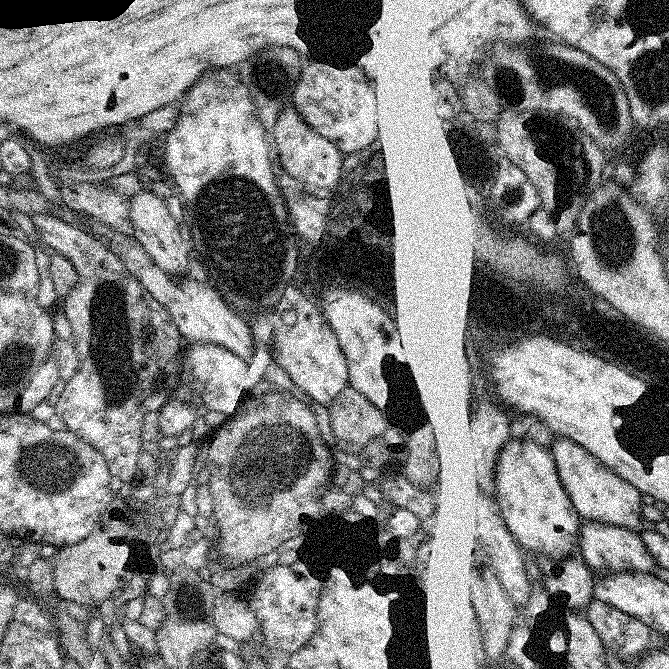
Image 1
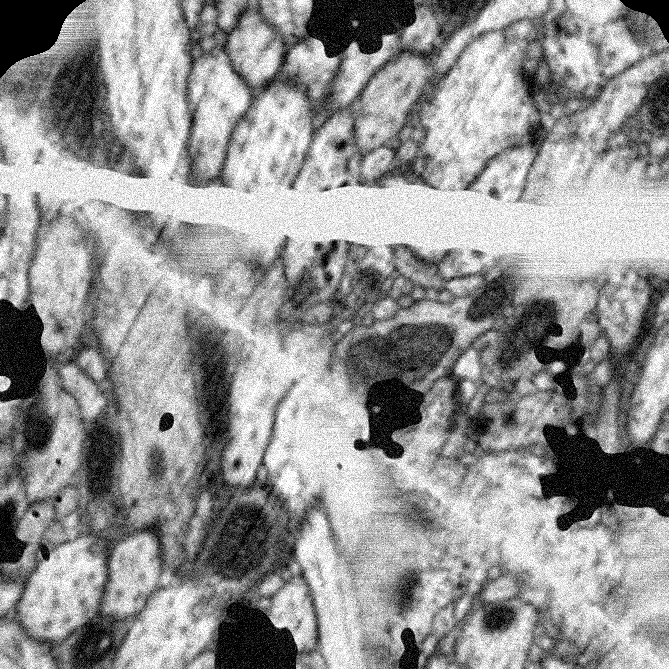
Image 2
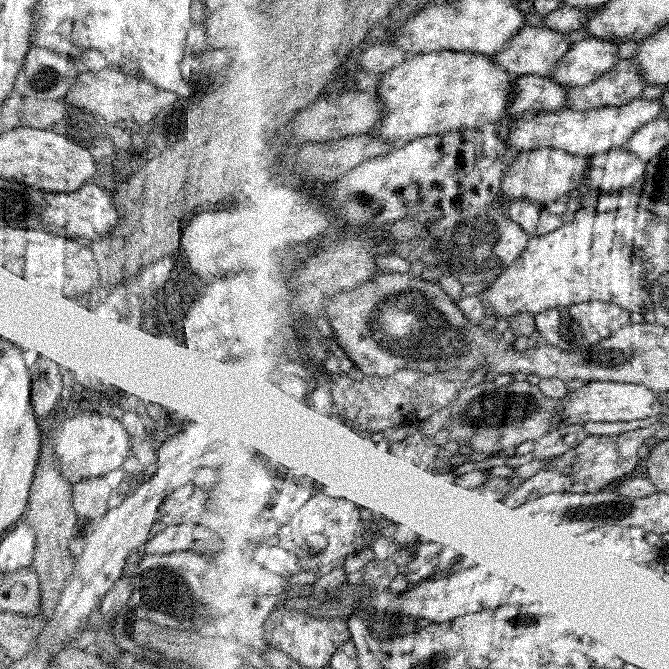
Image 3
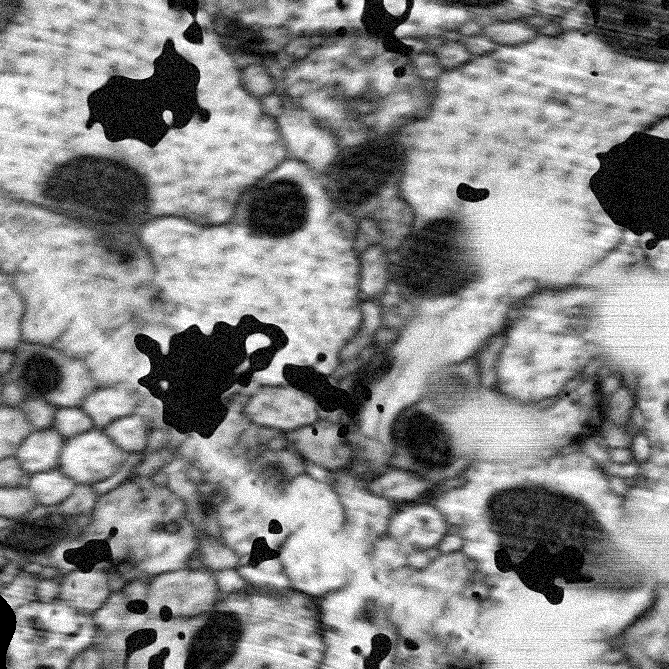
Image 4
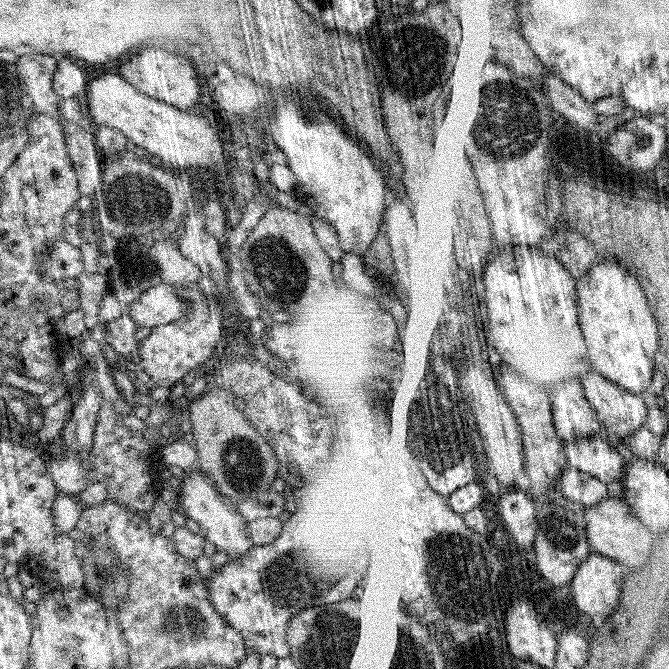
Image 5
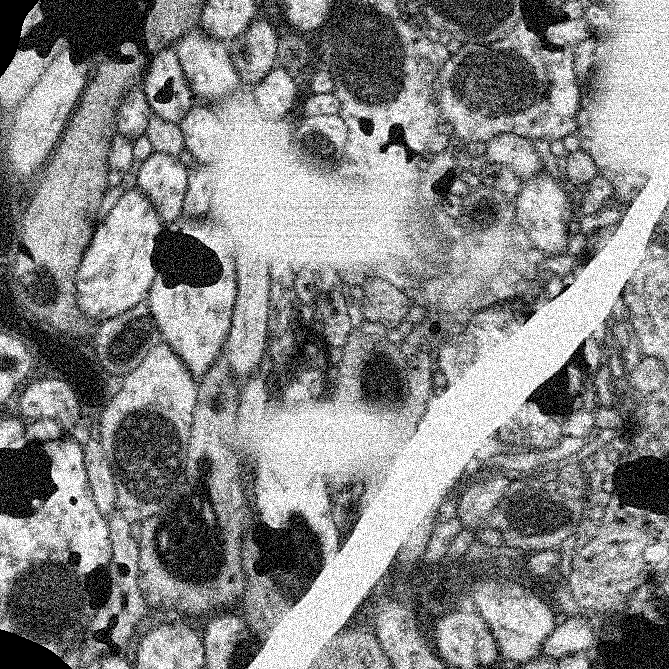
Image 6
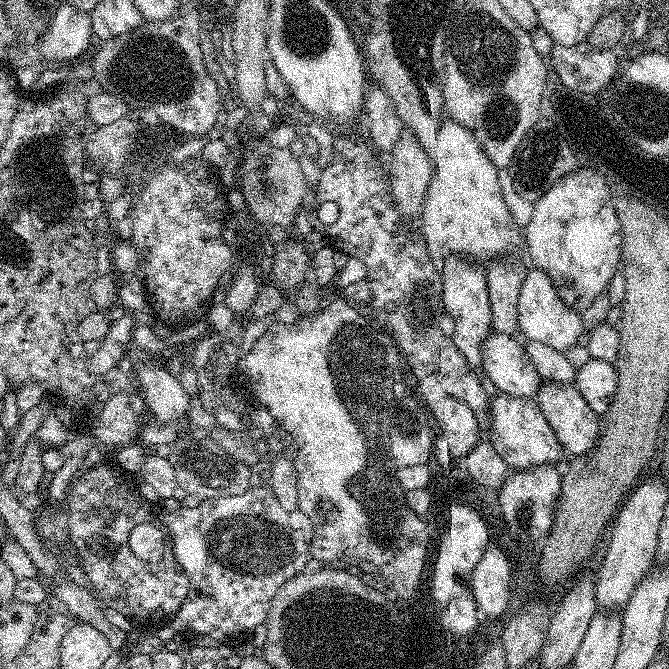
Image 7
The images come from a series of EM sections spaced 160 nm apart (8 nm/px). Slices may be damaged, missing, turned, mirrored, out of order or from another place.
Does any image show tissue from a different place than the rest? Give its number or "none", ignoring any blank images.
4

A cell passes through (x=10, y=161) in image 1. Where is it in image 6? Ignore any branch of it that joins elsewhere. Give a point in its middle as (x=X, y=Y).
(x=572, y=634)

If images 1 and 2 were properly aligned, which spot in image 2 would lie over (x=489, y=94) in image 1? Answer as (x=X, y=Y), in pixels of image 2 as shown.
(x=34, y=502)

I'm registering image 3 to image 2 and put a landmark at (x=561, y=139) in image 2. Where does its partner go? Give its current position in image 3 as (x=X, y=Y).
(x=649, y=343)

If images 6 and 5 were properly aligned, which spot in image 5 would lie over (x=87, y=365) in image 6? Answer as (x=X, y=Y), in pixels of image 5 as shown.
(x=600, y=183)

